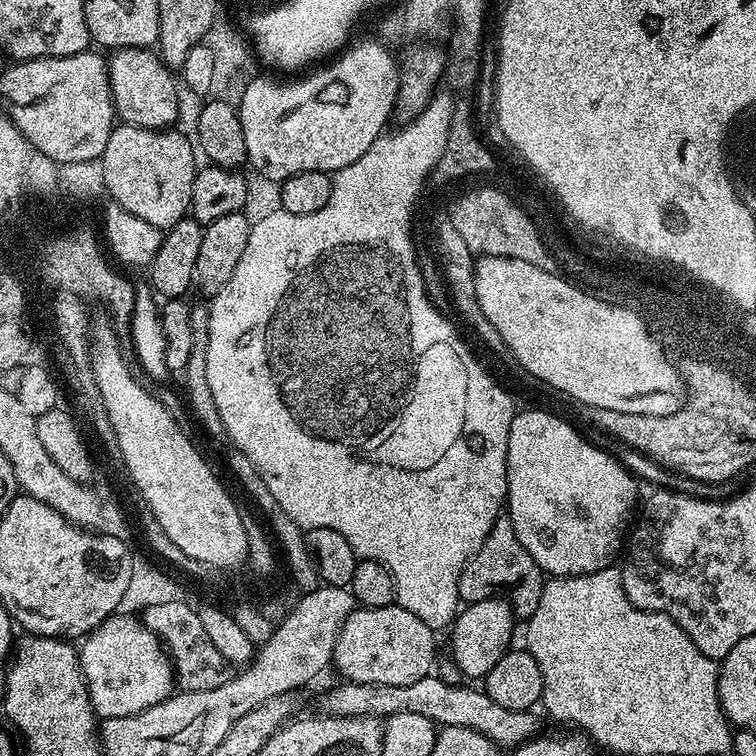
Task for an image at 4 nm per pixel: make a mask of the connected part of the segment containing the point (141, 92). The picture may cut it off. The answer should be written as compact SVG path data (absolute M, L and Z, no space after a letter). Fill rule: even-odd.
M122 48L111 53L108 60L108 77L110 78L110 90L112 101L116 107L117 117L125 124L133 124L139 128L153 130L168 130L180 116L180 92L176 89L178 80L174 77L173 69L161 60L155 51L146 48Z

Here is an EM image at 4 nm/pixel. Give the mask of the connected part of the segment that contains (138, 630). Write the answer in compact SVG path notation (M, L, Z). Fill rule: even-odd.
M113 614L104 623L93 628L87 636L83 637L79 645L78 655L80 669L88 687L88 697L92 709L100 718L122 718L130 714L138 714L158 702L162 702L174 692L174 673L172 662L162 641L144 625L143 619L132 616Z

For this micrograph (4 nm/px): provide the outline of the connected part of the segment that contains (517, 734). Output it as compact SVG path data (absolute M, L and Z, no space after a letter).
M433 674L426 678L418 678L418 682L410 682L410 686L382 686L381 684L354 684L351 682L341 683L341 688L336 688L324 700L323 711L330 716L374 716L377 718L387 718L394 714L422 714L422 718L430 718L437 726L449 728L458 726L459 728L469 728L478 734L486 737L491 744L497 744L501 750L511 750L531 740L537 735L536 712L529 710L526 712L511 712L506 710L506 706L498 706L494 698L490 698L488 693L479 687L466 688L463 683L458 685L447 685L441 680L439 675Z

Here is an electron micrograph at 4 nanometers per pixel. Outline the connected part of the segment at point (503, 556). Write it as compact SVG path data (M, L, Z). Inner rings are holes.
M501 514L494 522L490 534L486 534L486 542L482 542L480 549L468 559L466 566L460 571L458 590L465 605L506 594L513 617L517 621L527 622L534 610L538 610L538 602L542 602L545 583L546 573L540 569L538 562L534 562L534 558L530 558L530 554L526 554L526 546L518 542L512 520L506 514Z

